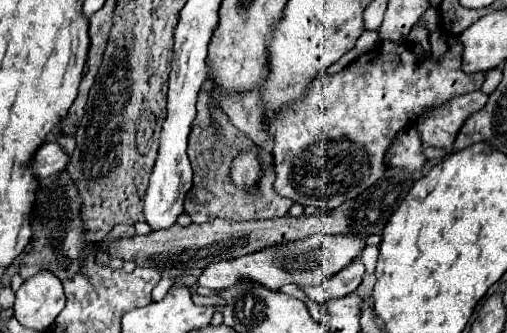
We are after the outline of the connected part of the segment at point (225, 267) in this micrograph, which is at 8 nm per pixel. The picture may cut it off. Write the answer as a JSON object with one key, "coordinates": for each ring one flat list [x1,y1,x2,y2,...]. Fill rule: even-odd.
{"coordinates":[[313,235,305,241,295,241,293,245,275,245,273,249,263,249,261,253,253,253,249,257,239,257,233,261,221,261,207,265,203,273,197,279,199,287,209,289,223,289,233,285,239,277,249,277,253,281,259,281,261,285,277,291,279,287,287,283,299,283,305,285,323,285,333,273,341,271,349,261,361,255,363,241,349,235]]}

